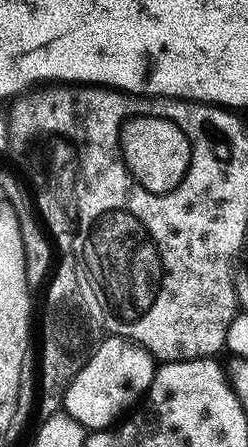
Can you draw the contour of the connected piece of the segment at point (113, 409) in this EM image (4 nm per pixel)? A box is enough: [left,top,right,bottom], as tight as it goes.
[63,334,157,430]

